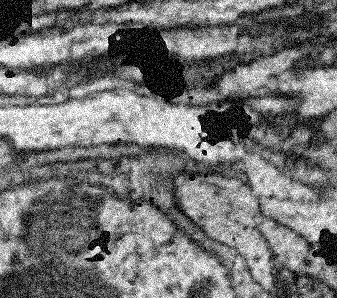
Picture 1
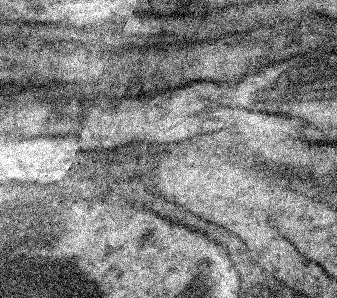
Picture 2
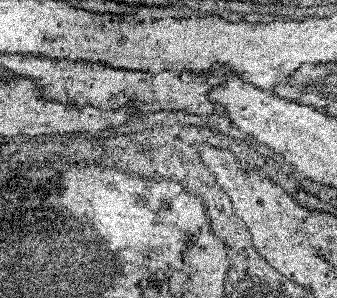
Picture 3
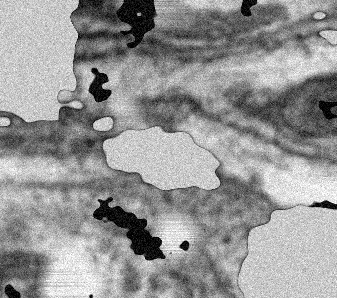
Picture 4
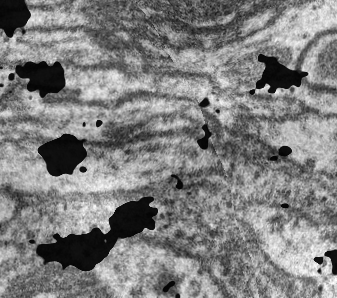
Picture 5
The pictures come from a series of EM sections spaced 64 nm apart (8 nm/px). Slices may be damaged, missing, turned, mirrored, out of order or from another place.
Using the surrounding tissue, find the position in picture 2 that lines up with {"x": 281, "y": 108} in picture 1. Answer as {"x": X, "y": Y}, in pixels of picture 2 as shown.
{"x": 274, "y": 129}

